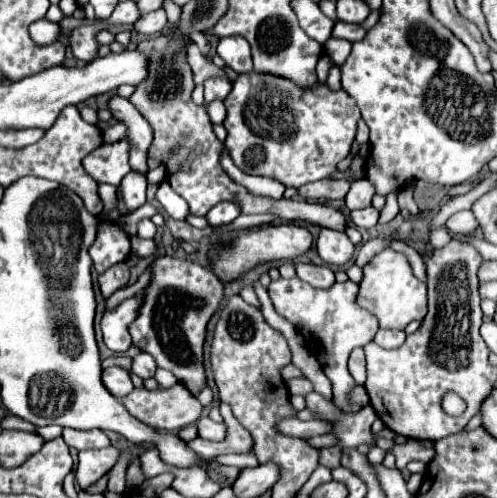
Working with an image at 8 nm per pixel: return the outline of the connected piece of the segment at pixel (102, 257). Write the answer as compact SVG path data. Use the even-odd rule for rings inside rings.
M101 222L97 240L89 248L95 270L103 274L109 266L127 260L129 252L131 252L129 236L121 228L117 228L113 222Z

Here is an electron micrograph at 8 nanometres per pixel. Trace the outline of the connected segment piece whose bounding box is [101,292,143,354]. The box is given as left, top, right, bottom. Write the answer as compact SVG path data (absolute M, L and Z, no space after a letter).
M139 292L137 296L125 300L123 304L119 304L117 310L105 312L103 318L101 318L103 342L115 354L123 354L131 346L131 338L129 338L129 332L127 332L127 326L137 316L141 298L143 298L143 292Z

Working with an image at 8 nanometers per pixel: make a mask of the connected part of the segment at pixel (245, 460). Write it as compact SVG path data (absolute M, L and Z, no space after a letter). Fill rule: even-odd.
M233 454L233 456L221 456L215 458L221 464L229 464L229 466L237 466L237 468L247 468L247 466L257 466L257 458L255 454Z

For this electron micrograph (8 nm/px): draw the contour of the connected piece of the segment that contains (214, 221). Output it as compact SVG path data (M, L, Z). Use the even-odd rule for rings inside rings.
M221 202L217 206L213 206L209 212L207 212L207 222L211 228L217 228L217 226L225 226L225 224L231 224L235 218L239 216L239 206L235 202Z

